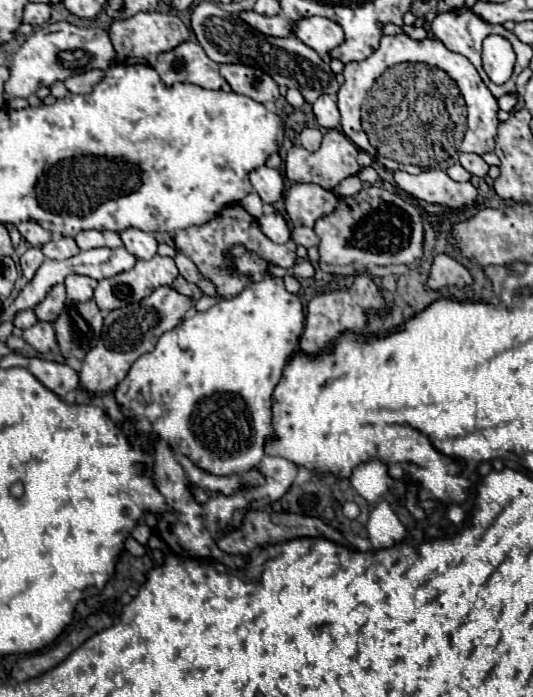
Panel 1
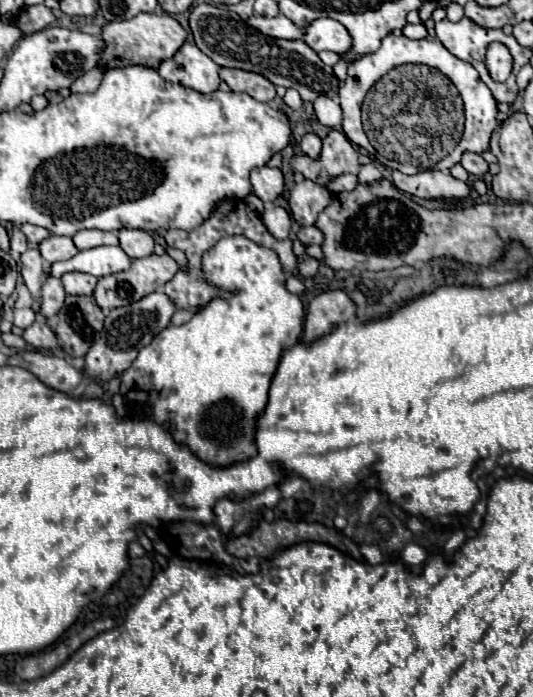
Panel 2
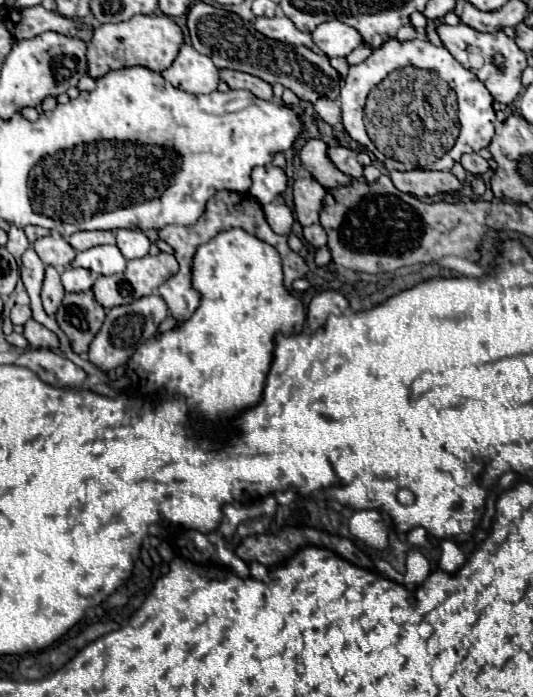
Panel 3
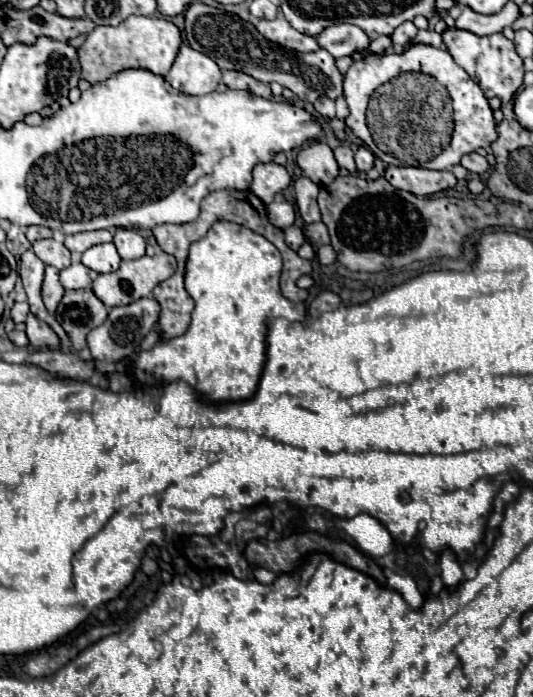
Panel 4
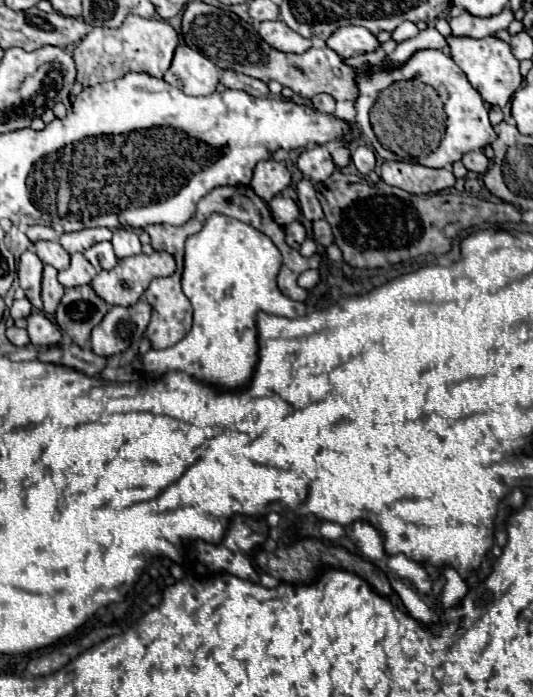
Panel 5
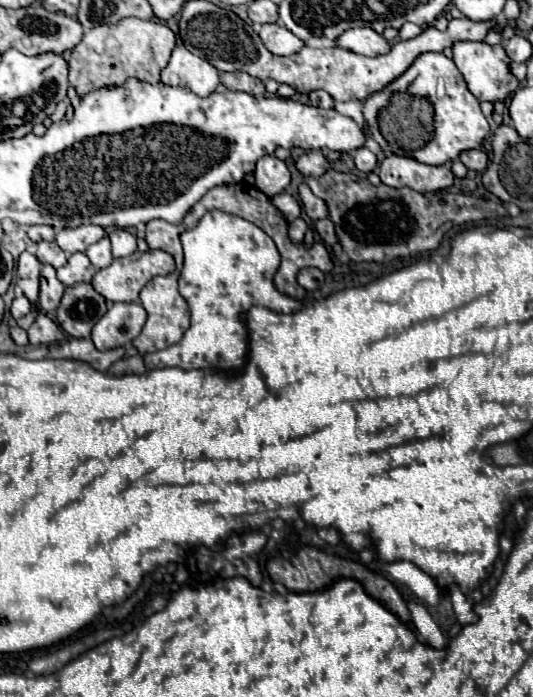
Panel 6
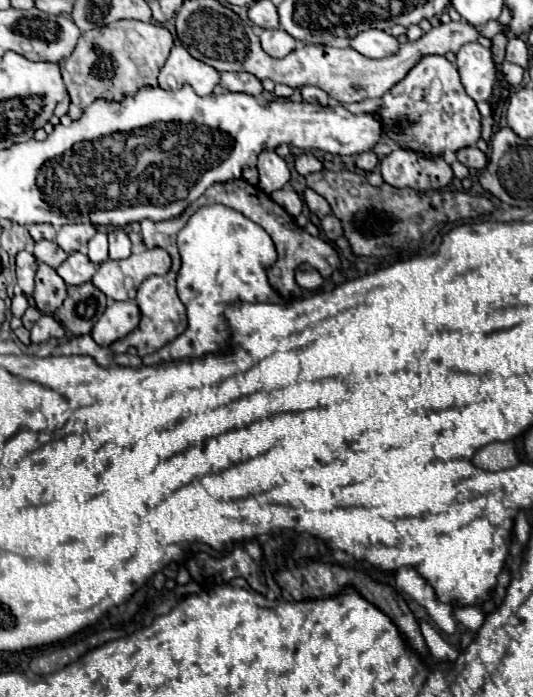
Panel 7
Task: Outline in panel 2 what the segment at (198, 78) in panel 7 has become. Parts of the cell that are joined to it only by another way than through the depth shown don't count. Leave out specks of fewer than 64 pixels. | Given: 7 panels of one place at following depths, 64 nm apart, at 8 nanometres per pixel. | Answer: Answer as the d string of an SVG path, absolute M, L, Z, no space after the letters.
M184 42L174 58L160 64L158 74L174 84L182 84L200 94L218 90L218 66L194 44Z

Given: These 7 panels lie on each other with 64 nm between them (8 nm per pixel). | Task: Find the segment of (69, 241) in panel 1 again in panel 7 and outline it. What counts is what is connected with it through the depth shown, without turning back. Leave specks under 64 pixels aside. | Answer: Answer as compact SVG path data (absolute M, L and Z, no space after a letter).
M40 240L40 242L36 242L36 246L34 246L34 258L36 258L38 262L44 262L44 264L52 266L52 268L58 268L58 266L68 258L68 254L66 254L56 242Z

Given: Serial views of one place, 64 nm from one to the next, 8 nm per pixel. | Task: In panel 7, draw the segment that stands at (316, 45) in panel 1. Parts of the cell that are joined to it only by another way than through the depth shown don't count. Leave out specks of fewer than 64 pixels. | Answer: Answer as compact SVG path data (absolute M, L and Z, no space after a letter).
M384 30L360 32L354 38L350 38L350 46L368 58L384 58L400 50L398 38L394 38L390 32Z

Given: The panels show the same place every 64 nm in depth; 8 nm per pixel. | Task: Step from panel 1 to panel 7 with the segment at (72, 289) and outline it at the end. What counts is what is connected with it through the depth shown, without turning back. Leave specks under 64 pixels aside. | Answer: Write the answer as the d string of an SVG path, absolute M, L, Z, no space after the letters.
M74 252L70 254L58 268L56 272L64 278L66 284L72 284L72 286L82 286L86 282L90 282L90 278L94 276L96 272L96 264L90 262L90 258L82 252Z

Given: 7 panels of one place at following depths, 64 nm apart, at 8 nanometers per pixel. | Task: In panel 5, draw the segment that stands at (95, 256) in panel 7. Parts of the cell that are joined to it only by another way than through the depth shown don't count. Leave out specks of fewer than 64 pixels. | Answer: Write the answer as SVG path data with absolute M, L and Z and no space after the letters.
M100 242L100 244L94 244L92 248L88 248L84 252L86 260L96 268L96 270L108 270L108 268L114 268L116 266L116 256L114 256L114 250L112 250L112 244L110 242Z

